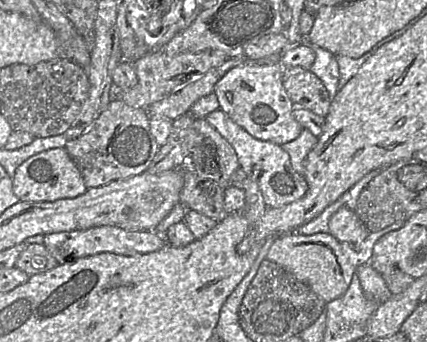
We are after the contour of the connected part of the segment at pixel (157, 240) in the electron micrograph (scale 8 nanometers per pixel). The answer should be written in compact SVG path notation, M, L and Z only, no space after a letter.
M99 226L84 230L50 233L44 235L42 244L61 264L103 252L124 256L149 254L164 248L168 242L164 234L156 233L156 231L126 231L115 226Z

